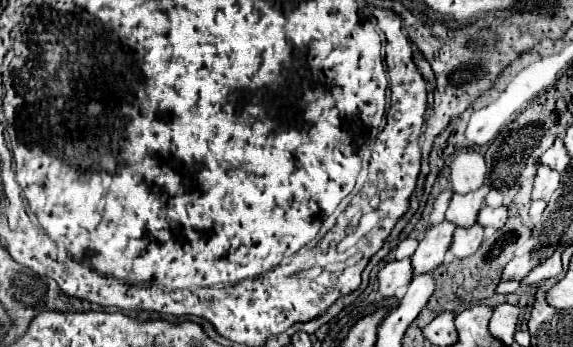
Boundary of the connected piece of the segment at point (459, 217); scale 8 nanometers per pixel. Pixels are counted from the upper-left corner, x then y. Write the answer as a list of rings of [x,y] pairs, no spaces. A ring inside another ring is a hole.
[[[481,186],[475,192],[453,194],[445,218],[451,220],[455,226],[463,226],[463,228],[473,226],[477,222],[477,214],[479,214],[481,204],[485,202],[485,196],[489,190],[491,190],[489,186]]]

